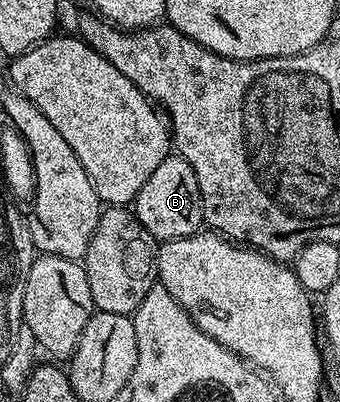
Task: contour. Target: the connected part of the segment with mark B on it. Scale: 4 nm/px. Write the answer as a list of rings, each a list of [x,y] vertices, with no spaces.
[[[170,155],[158,163],[154,175],[150,175],[150,179],[142,183],[142,191],[138,191],[134,212],[142,227],[146,227],[146,231],[150,231],[157,242],[191,237],[201,228],[204,220],[204,204],[200,201],[200,188],[194,167],[190,167],[190,163],[186,163],[186,159],[179,155]]]

